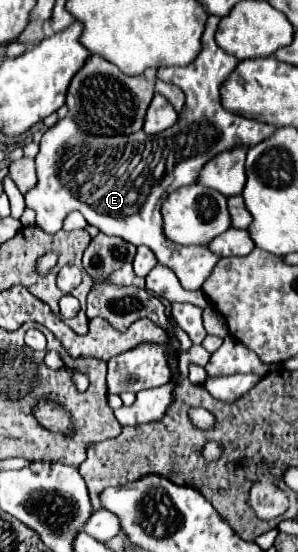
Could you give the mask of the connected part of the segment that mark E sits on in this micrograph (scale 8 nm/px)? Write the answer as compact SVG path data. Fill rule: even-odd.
M210 16L202 34L202 50L194 62L184 68L160 68L158 78L176 84L186 94L186 104L178 116L178 122L154 136L136 132L130 136L86 136L74 128L74 120L68 116L48 128L40 140L40 152L36 156L38 184L24 196L26 206L36 212L36 224L56 234L62 228L62 220L68 212L78 210L84 214L90 226L96 226L108 236L118 236L136 246L148 246L162 266L168 266L178 276L184 290L200 290L204 280L220 256L212 254L208 246L182 248L170 244L162 236L160 206L166 196L180 188L194 184L202 164L216 154L230 150L238 144L254 146L270 138L276 128L256 120L248 120L238 114L230 114L220 104L220 84L236 68L238 60L222 52L214 42L214 32L220 18Z

